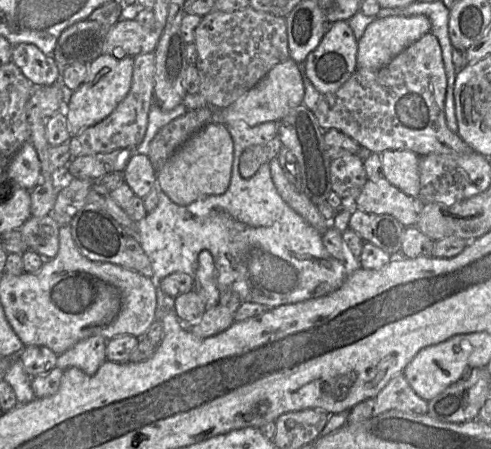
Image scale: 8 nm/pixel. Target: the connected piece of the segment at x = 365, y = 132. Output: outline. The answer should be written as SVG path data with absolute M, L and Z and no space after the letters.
M426 33L378 70L356 70L334 93L320 94L313 112L324 130L336 129L355 140L364 153L409 150L419 156L429 154L466 155L473 149L452 132L445 120L444 101L447 79L441 47L436 36Z

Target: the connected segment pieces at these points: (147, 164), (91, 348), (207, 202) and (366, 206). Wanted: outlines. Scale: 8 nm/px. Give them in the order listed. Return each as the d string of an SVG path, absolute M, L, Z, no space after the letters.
M133 155L122 175L124 182L132 189L134 195L142 199L157 187L157 172L147 155Z
M92 336L76 343L58 355L56 367L63 371L76 367L89 376L94 375L106 361L107 341L101 336Z
M243 121L225 124L233 140L233 163L228 189L221 195L209 195L180 206L158 190L156 208L136 222L138 242L149 258L153 279L156 282L170 274L182 272L194 276L198 255L207 250L216 267L216 282L219 291L232 290L242 302L259 303L267 309L294 304L325 296L344 283L349 271L343 262L332 257L325 249L322 234L295 212L279 195L271 177L270 164L264 163L256 174L244 179L239 173L239 160L243 151L250 146L263 145L277 136L278 122L270 121L248 126Z
M384 177L377 181L368 179L352 202L354 207L366 213L391 215L405 228L416 225L426 203L420 197L400 191Z

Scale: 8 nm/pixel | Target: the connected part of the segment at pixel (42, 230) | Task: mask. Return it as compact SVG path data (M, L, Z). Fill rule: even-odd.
M51 215L30 216L19 228L29 249L45 260L54 258L59 249L59 226Z

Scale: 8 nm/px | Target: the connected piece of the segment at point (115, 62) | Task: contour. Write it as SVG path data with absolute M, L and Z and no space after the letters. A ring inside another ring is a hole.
M104 54L88 65L88 73L82 85L69 92L66 119L71 137L101 122L126 97L131 87L133 65L133 57L116 59Z

